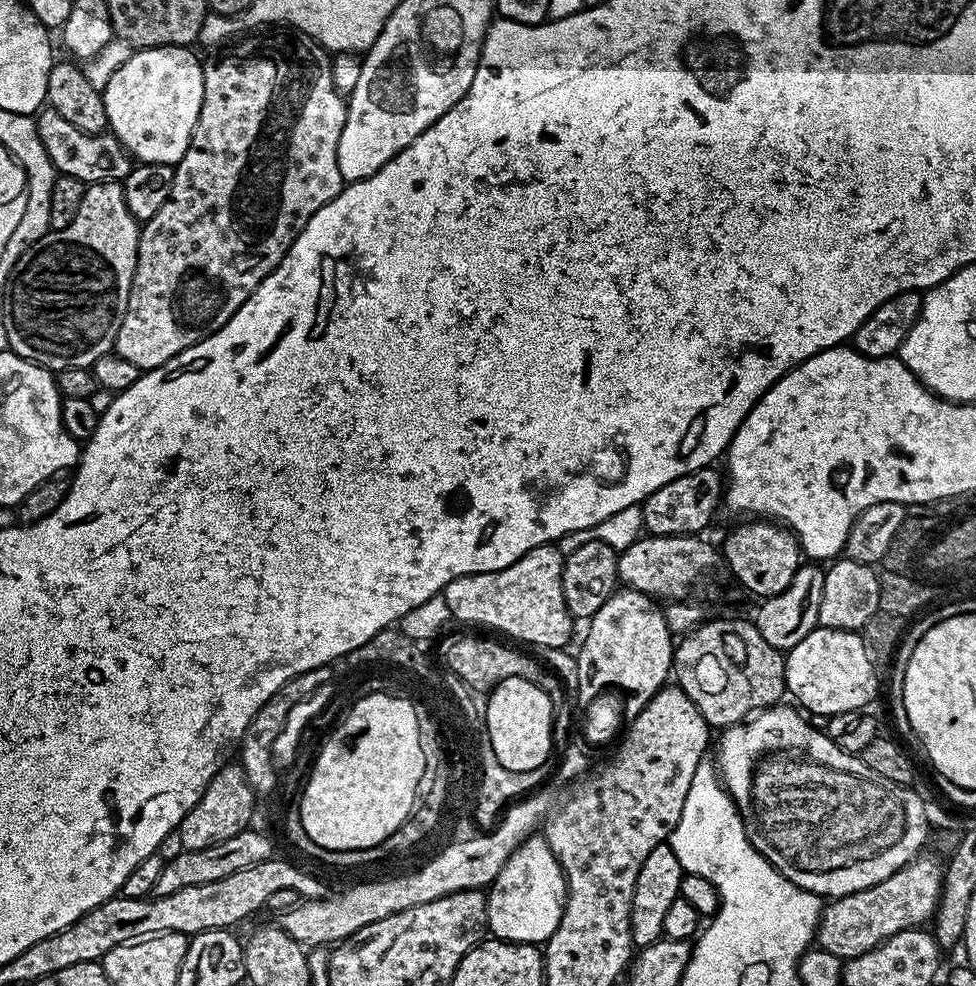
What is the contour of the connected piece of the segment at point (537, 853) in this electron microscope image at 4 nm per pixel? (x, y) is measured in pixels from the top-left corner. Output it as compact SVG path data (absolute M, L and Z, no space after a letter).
M529 835L520 841L487 889L487 931L495 939L510 940L513 944L543 945L550 934L558 930L567 894L568 884L564 880L564 871L543 835Z

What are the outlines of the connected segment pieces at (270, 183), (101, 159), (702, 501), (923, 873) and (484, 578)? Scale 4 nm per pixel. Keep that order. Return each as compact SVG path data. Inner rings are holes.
M256 30L251 34L241 35L232 43L223 49L225 52L221 56L216 56L212 61L204 64L202 110L198 114L198 122L194 126L194 134L190 138L190 146L186 154L182 154L180 161L174 165L176 173L174 186L170 186L170 198L166 198L162 210L158 210L154 218L143 221L140 229L136 273L130 286L122 326L118 326L114 352L115 355L138 366L141 370L162 366L170 362L170 358L182 354L182 350L222 330L222 326L230 322L238 306L242 306L242 302L250 298L252 290L280 265L282 258L288 252L288 247L298 238L306 222L310 222L310 218L314 218L314 214L318 214L318 210L322 210L326 202L333 200L346 183L342 178L342 170L338 170L336 165L336 155L338 154L338 138L342 138L342 126L346 126L348 105L345 97L336 92L334 77L331 73L333 57L328 49L322 47L313 36L307 36L305 32L295 30Z
M41 107L35 117L38 138L50 158L52 167L61 176L73 176L85 184L101 184L102 182L121 183L126 174L130 174L134 158L124 149L122 142L113 136L111 131L83 132L78 130L62 114L55 112L53 108Z
M715 467L699 468L690 474L682 474L682 478L674 478L674 482L666 482L654 494L642 501L644 509L644 526L654 536L690 536L703 533L703 528L716 516L716 507L722 504L722 476L715 472Z
M924 854L866 890L835 897L823 905L815 943L843 962L858 958L858 954L866 954L866 950L874 950L874 946L902 930L927 925L936 913L943 890L944 871L941 861L931 860Z
M555 543L530 550L497 572L479 572L473 576L454 578L443 590L453 621L485 624L513 636L521 645L537 644L540 648L560 648L572 636L574 617L568 612L563 597L565 557ZM524 643L524 644L523 644Z

